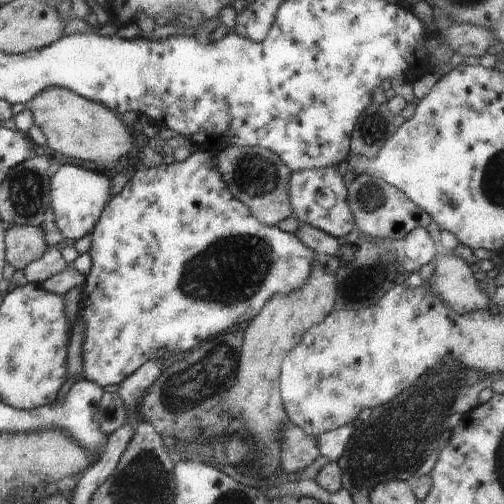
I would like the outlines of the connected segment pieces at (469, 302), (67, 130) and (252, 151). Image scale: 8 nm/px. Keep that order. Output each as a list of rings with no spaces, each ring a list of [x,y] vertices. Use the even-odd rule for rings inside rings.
[[[449,251],[437,257],[432,277],[439,298],[459,315],[488,309],[490,295],[480,291],[470,265]]]
[[[46,88],[26,103],[26,107],[32,112],[34,124],[46,136],[47,145],[62,157],[90,162],[96,164],[98,170],[107,170],[132,148],[130,134],[112,110],[66,88]]]
[[[228,146],[215,156],[216,165],[230,196],[244,203],[248,213],[260,224],[277,226],[278,222],[293,215],[290,204],[290,175],[292,171],[282,159],[260,147]]]

